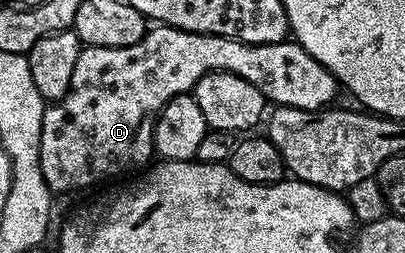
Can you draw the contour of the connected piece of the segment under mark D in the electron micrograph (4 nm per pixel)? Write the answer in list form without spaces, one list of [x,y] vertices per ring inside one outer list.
[[[156,24],[146,31],[138,44],[130,44],[126,48],[84,46],[78,56],[78,64],[74,64],[74,77],[70,79],[66,96],[60,102],[45,105],[42,116],[40,167],[49,191],[59,196],[71,190],[88,190],[107,178],[143,171],[154,158],[153,119],[163,111],[171,98],[195,91],[198,80],[202,80],[202,76],[211,70],[234,72],[242,76],[242,80],[250,80],[250,84],[254,84],[254,88],[262,91],[265,99],[276,106],[323,110],[338,91],[336,77],[294,40],[254,46],[251,42],[240,42],[237,38],[195,34]]]

